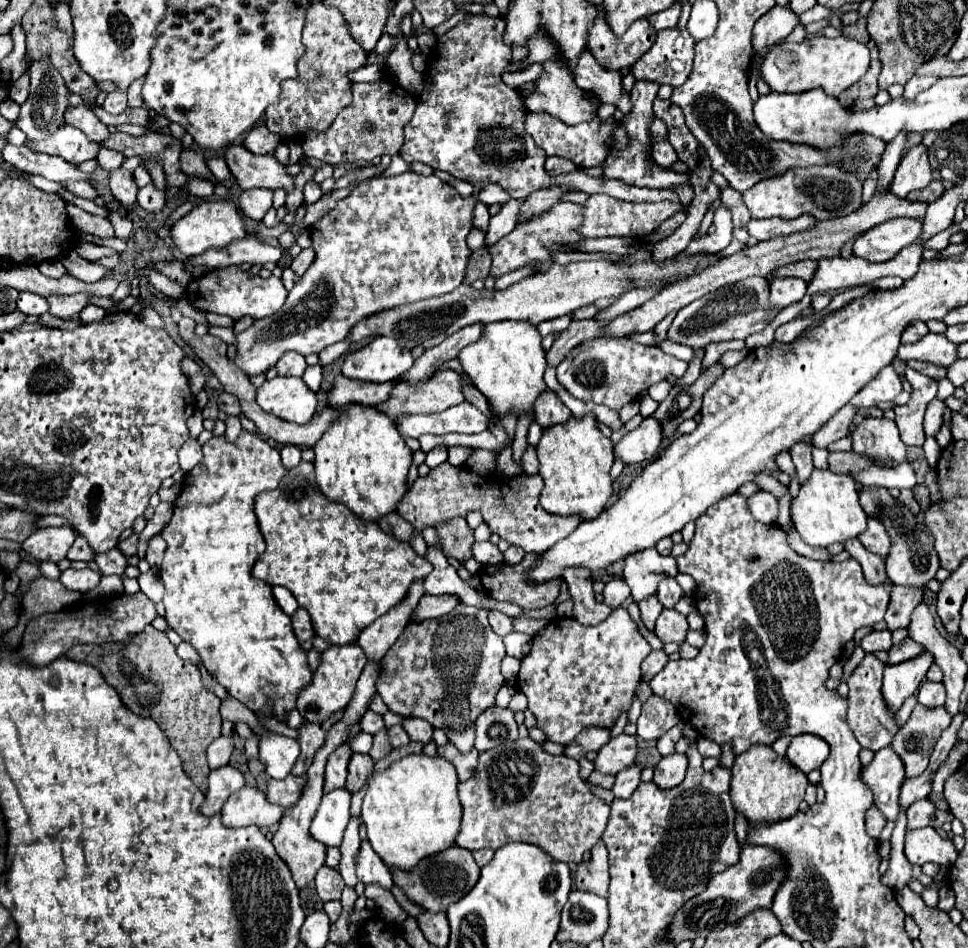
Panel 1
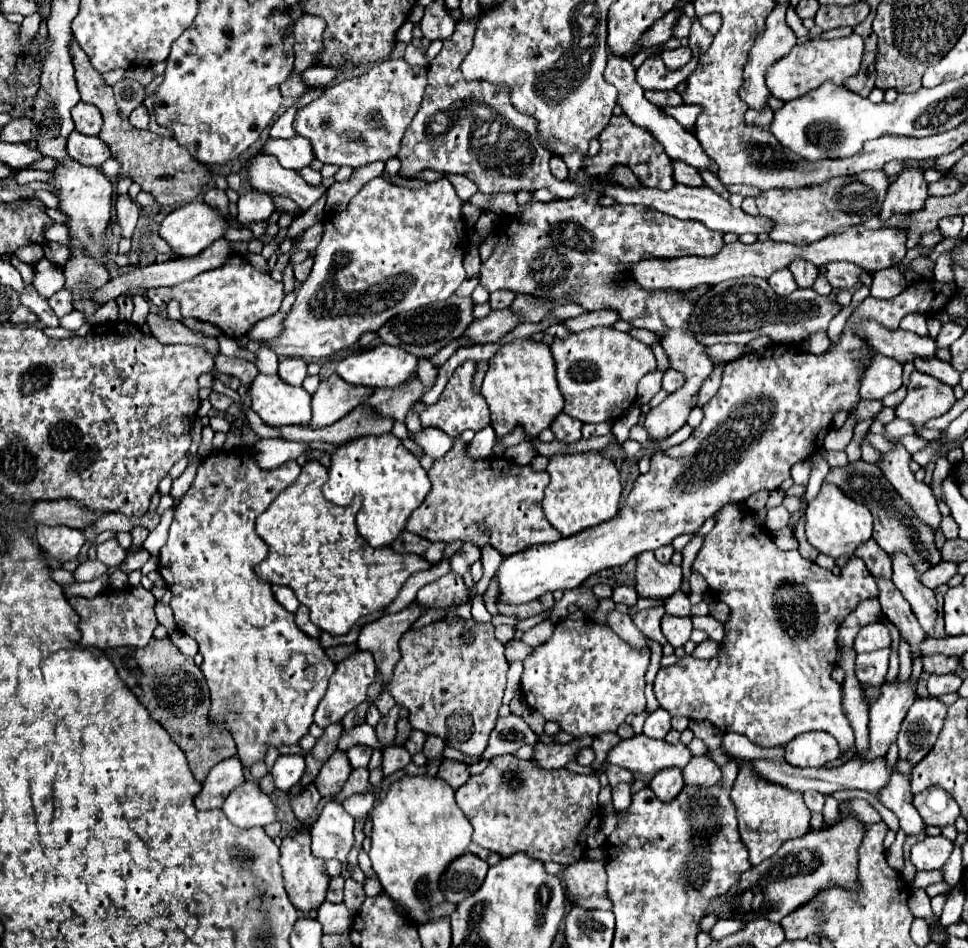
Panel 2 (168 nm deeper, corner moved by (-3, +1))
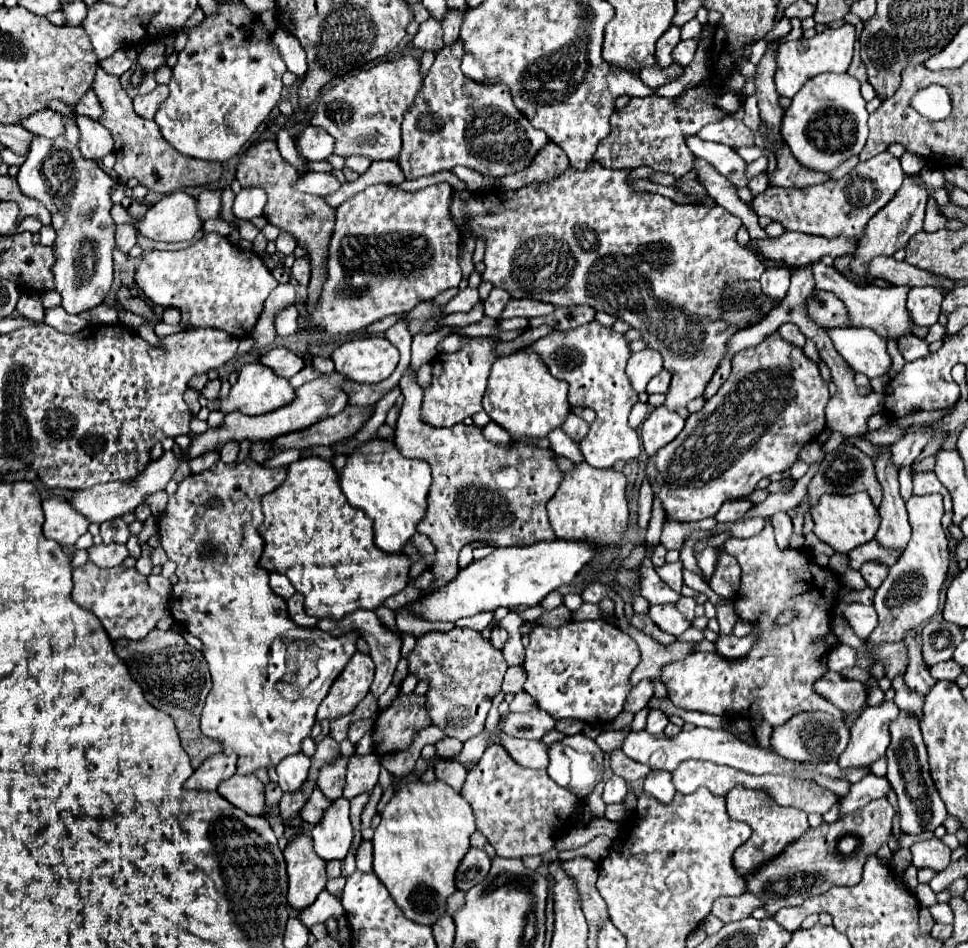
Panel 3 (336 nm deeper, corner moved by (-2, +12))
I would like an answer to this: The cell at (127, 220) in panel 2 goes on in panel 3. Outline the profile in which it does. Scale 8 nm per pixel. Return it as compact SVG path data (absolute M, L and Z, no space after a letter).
M131 223L117 225L117 229L115 229L115 239L117 239L117 247L119 247L121 251L127 253L127 251L135 245L135 237L137 237L137 233L135 233L135 229L131 229Z

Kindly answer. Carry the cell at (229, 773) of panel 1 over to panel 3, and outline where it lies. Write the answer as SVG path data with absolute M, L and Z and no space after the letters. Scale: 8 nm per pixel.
M225 753L211 755L185 781L185 787L187 789L197 789L197 791L217 791L221 781L235 775L235 765L237 765L235 755L225 755Z

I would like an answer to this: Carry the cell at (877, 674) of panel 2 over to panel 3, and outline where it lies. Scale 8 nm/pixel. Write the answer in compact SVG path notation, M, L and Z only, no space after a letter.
M911 495L909 501L905 501L905 505L909 513L909 523L913 527L913 535L903 557L889 569L887 579L877 589L873 605L879 615L879 625L867 637L867 645L871 645L871 649L883 643L901 641L909 629L919 627L937 611L939 589L949 567L947 537L941 525L941 517L945 513L941 495Z

